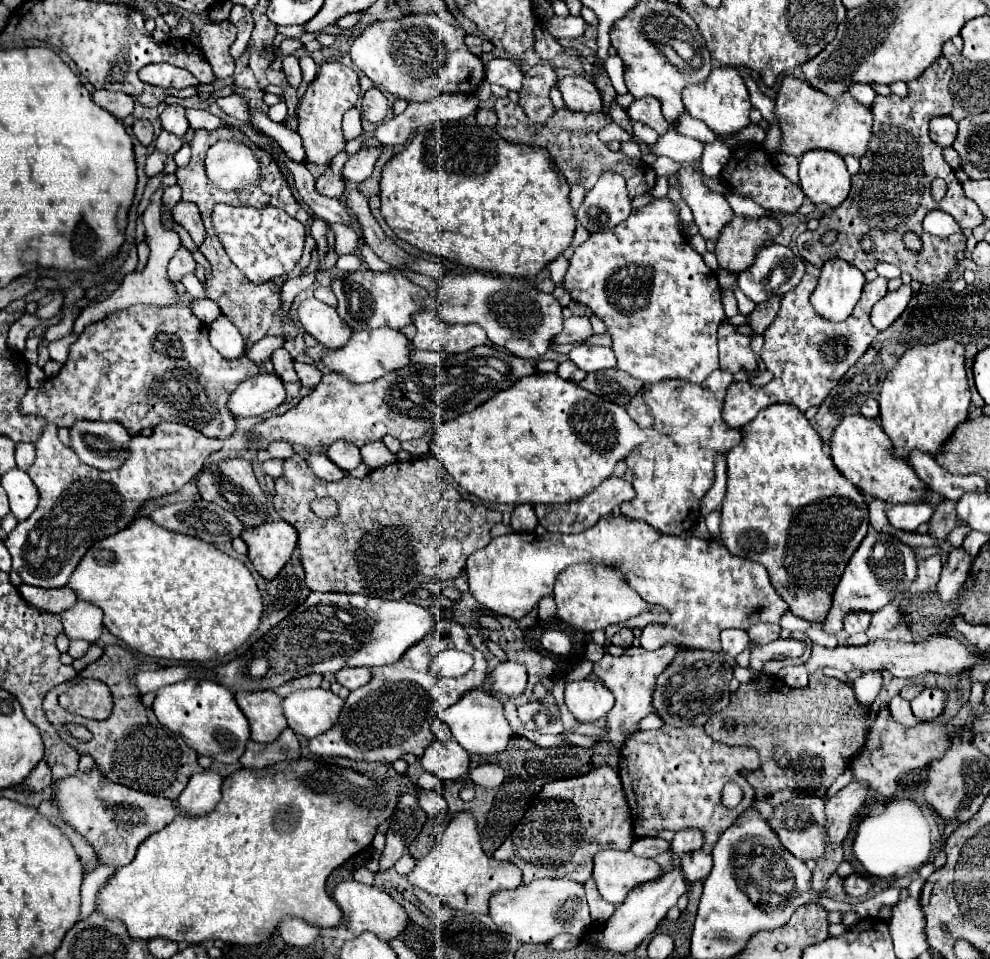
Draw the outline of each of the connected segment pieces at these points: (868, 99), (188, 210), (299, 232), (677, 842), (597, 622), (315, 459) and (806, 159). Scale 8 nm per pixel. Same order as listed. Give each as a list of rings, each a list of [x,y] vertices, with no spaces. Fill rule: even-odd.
[[[854,84],[854,86],[850,86],[850,94],[858,100],[858,102],[862,102],[864,106],[872,106],[872,100],[876,98],[876,92],[872,90],[872,86],[870,84]]]
[[[180,200],[174,208],[174,220],[188,230],[188,234],[192,236],[194,244],[200,246],[204,242],[204,236],[206,236],[206,230],[204,230],[204,224],[202,224],[202,218],[200,218],[200,210],[196,204],[192,202],[184,202]]]
[[[220,204],[214,210],[214,228],[230,260],[252,282],[268,282],[288,274],[302,256],[304,226],[280,208],[232,208]]]
[[[686,828],[686,830],[676,832],[676,836],[670,844],[672,844],[672,852],[674,852],[674,862],[680,864],[680,854],[702,848],[704,838],[702,838],[702,832],[698,828]]]
[[[604,562],[572,564],[568,570],[560,572],[554,588],[554,600],[558,606],[556,618],[562,620],[562,624],[572,626],[574,630],[584,630],[584,632],[626,622],[638,616],[644,608],[650,608],[650,604],[646,604],[634,588],[628,588],[622,570],[614,564],[604,564]]]
[[[310,454],[306,460],[312,466],[312,470],[316,470],[316,474],[324,480],[342,480],[348,476],[348,472],[344,472],[342,468],[336,468],[336,464],[332,464],[332,460],[328,460],[328,456],[312,456]]]
[[[810,150],[800,158],[800,188],[816,204],[838,208],[850,192],[844,160],[828,150]]]

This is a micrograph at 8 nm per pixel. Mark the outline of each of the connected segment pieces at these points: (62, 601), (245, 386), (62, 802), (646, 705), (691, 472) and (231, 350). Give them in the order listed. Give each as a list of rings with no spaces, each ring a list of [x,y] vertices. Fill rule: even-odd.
[[[18,586],[20,594],[38,610],[46,610],[46,612],[64,612],[68,608],[72,608],[76,604],[76,594],[70,592],[68,586],[64,588],[34,588],[34,586]]]
[[[258,374],[244,380],[230,396],[230,412],[240,416],[260,416],[276,410],[286,400],[284,382],[276,374]]]
[[[94,768],[92,774],[84,774],[78,770],[74,776],[52,784],[52,792],[52,796],[58,800],[62,818],[94,846],[102,864],[112,866],[126,866],[128,862],[132,862],[132,858],[136,856],[136,848],[148,836],[152,836],[152,832],[168,826],[178,814],[176,800],[114,784],[106,780],[98,768]]]
[[[676,642],[664,644],[662,648],[658,648],[654,652],[648,652],[642,646],[630,646],[630,648],[624,648],[624,652],[620,656],[604,654],[600,662],[594,662],[594,674],[616,696],[616,704],[608,712],[608,730],[610,732],[608,732],[608,736],[604,736],[604,740],[612,742],[616,748],[622,748],[624,740],[632,732],[636,732],[636,724],[644,716],[654,712],[652,692],[656,688],[656,678],[660,676],[660,672],[664,672],[664,668],[668,668],[668,664],[674,660],[674,656],[678,652],[680,652],[680,644],[676,644]]]
[[[728,322],[720,324],[718,348],[720,368],[702,384],[686,380],[662,380],[644,384],[640,394],[628,404],[630,418],[646,430],[646,440],[626,456],[626,464],[634,470],[636,498],[624,504],[628,518],[640,518],[654,530],[680,536],[690,524],[698,522],[700,500],[714,484],[714,456],[740,444],[742,430],[728,428],[722,420],[722,404],[726,388],[740,370],[756,370],[756,354],[750,346],[752,338],[738,334]]]
[[[218,316],[212,324],[208,324],[210,344],[226,358],[238,358],[244,354],[244,340],[238,328],[226,318]]]

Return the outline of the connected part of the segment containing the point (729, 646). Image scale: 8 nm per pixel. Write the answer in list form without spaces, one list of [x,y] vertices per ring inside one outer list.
[[[724,630],[722,632],[722,650],[736,658],[746,646],[750,644],[750,638],[748,638],[748,632],[746,630]]]

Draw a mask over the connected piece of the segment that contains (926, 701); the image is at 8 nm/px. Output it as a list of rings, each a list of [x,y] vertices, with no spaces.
[[[930,686],[926,688],[922,694],[918,694],[914,700],[912,700],[912,712],[918,720],[934,720],[944,704],[946,704],[946,690],[944,688],[938,688],[938,686]]]

